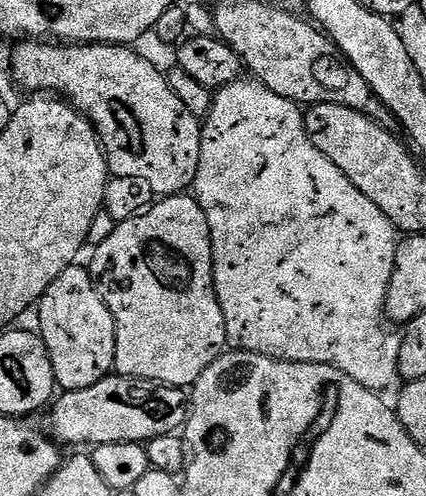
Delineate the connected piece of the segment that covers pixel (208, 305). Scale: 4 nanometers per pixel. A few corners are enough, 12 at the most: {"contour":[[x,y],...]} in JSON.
{"contour":[[199,200],[116,223],[89,263],[115,371],[169,387],[228,350]]}

